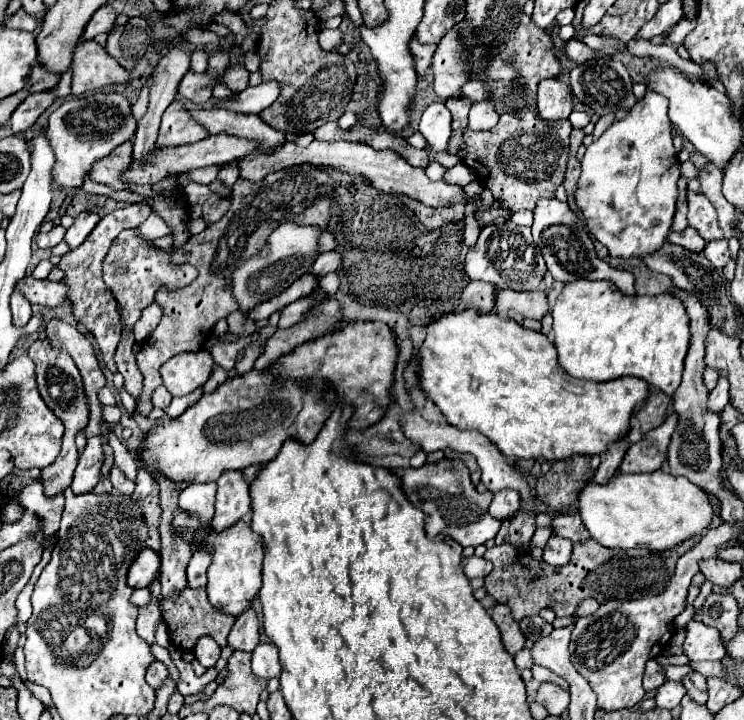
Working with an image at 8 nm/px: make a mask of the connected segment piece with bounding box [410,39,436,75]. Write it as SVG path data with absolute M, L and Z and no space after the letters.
M414 39L414 43L410 45L412 51L414 51L414 57L416 57L416 71L418 75L426 75L426 71L430 69L430 63L432 63L432 53L436 49L436 45L422 45Z

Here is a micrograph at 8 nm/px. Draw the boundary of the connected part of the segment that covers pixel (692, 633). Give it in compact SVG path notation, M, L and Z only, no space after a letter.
M700 621L688 623L688 633L684 641L684 655L690 661L720 661L726 655L726 647L718 629L708 627Z

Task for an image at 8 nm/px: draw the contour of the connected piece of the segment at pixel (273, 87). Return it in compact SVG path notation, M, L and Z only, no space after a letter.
M262 81L256 87L246 87L242 93L234 95L232 99L226 99L220 103L222 109L230 109L236 113L260 113L270 103L276 101L280 95L280 83L278 81Z

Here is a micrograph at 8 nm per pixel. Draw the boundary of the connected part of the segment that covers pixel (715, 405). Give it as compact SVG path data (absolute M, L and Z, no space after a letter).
M720 377L718 385L708 395L708 411L710 413L722 413L722 409L728 405L728 379Z

